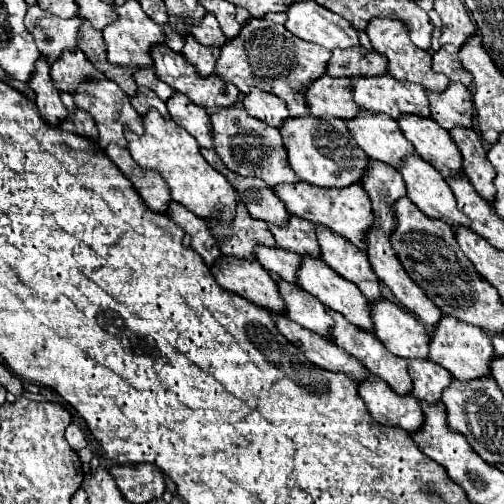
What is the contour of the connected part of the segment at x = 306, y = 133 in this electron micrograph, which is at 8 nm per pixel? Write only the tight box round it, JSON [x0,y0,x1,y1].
[279,117,367,187]

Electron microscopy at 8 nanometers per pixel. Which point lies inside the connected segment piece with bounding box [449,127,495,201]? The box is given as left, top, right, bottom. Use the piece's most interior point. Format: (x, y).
(475, 165)

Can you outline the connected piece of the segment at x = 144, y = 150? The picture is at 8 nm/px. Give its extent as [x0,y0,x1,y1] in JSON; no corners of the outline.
[127,109,237,221]

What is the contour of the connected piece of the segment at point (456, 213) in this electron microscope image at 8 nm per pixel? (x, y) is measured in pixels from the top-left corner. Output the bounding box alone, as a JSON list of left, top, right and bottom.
[399,153,469,225]

